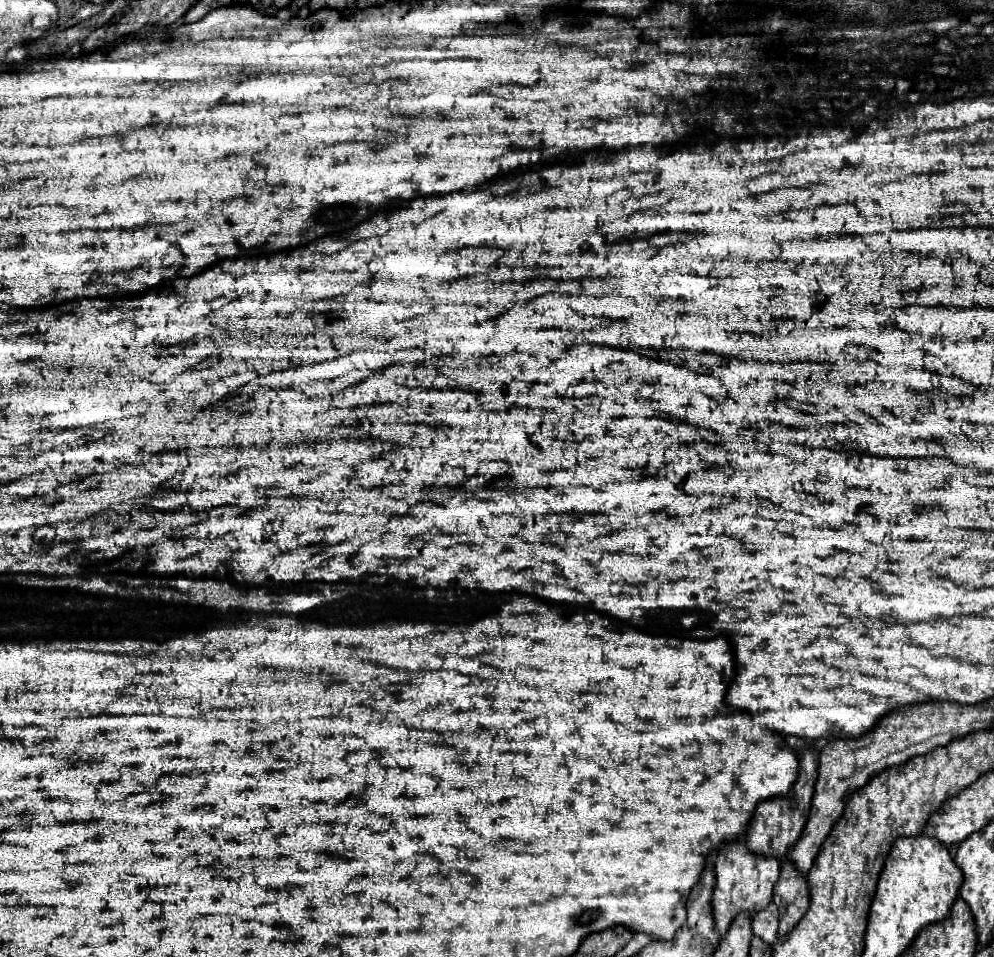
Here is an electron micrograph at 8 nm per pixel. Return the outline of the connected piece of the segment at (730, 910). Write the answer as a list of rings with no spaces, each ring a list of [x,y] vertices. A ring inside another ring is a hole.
[[[733,840],[729,844],[725,844],[715,860],[715,892],[713,892],[713,914],[715,914],[715,924],[717,924],[717,932],[719,936],[727,932],[731,920],[741,912],[755,912],[765,908],[771,902],[771,894],[773,894],[773,884],[779,878],[779,866],[781,862],[777,862],[777,858],[761,858],[761,854],[749,854],[749,850],[745,850],[745,840]]]

